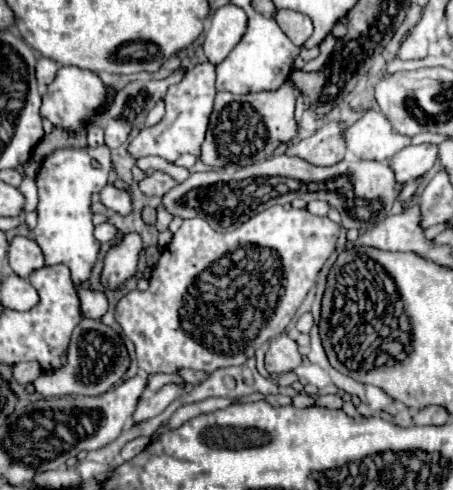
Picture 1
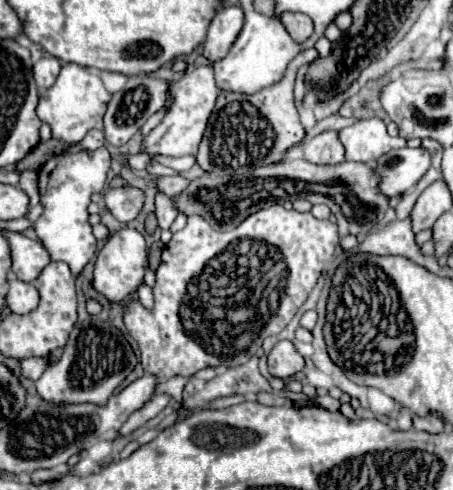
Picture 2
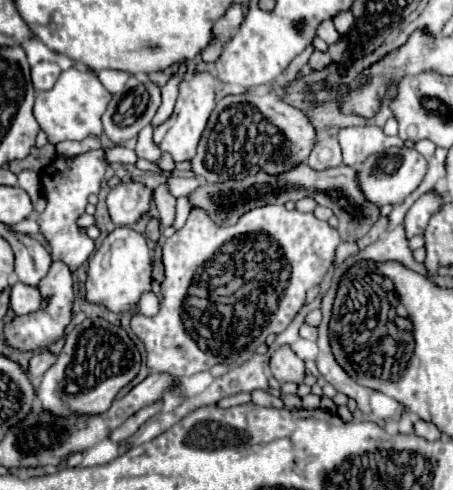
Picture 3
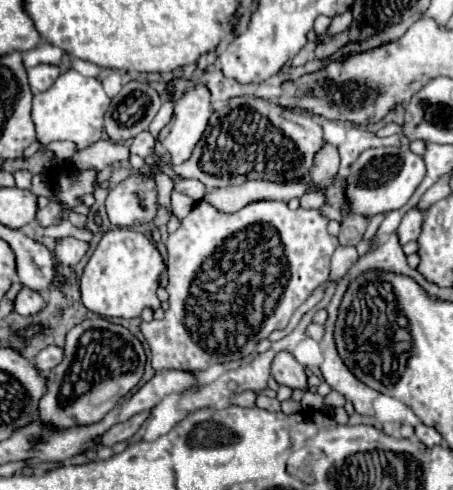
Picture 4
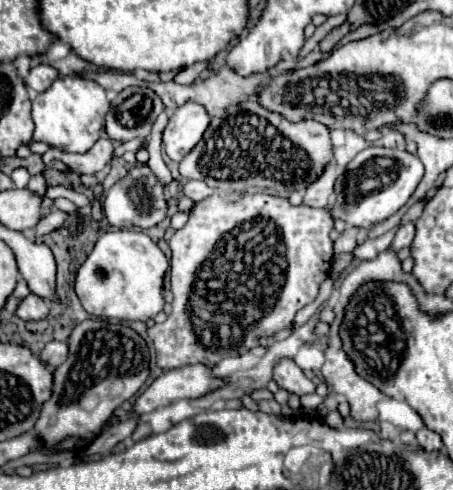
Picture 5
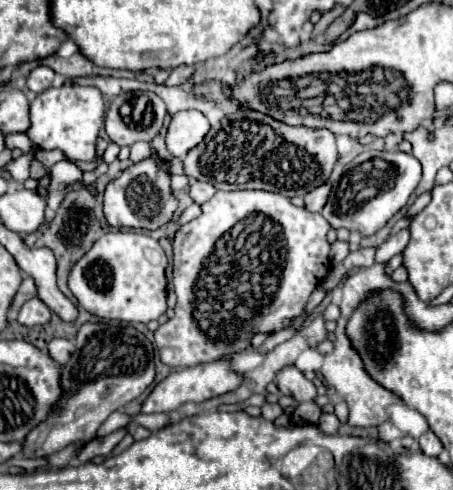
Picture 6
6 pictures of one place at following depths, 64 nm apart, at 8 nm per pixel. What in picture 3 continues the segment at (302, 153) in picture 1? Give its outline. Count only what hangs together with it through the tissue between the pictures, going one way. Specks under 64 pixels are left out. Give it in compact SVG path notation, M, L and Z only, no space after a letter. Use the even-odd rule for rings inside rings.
M318 138L308 158L308 166L312 170L324 170L324 168L336 168L340 164L342 164L342 156L338 142L334 138Z

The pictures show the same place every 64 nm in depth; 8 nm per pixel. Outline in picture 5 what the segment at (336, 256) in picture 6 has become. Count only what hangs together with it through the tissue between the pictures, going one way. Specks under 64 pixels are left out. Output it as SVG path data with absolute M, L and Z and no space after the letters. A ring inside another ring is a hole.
M350 228L346 230L336 242L334 242L334 254L346 254L346 252L352 252L356 248L356 232L358 228Z

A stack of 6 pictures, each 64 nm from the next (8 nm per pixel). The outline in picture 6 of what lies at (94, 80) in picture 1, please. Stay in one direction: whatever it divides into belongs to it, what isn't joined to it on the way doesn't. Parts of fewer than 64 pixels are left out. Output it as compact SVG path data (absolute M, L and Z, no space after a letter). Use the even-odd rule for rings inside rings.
M76 84L48 88L30 102L30 128L26 136L42 150L60 150L72 162L90 162L96 158L94 142L104 126L104 114L106 102L98 88Z

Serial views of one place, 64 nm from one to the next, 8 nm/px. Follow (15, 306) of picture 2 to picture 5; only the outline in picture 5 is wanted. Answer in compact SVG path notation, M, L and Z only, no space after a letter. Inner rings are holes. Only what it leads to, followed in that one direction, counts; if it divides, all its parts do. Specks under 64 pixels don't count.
M36 294L26 296L26 298L20 302L18 310L16 310L18 318L22 318L22 320L44 320L44 318L48 316L48 312L50 312L48 302L42 300L42 298L36 296Z

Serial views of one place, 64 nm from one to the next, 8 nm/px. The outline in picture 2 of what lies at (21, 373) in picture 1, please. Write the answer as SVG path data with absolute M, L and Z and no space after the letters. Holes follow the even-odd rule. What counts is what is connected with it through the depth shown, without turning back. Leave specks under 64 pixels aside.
M28 358L28 360L22 360L22 376L36 382L44 374L48 364L50 362L46 358Z

